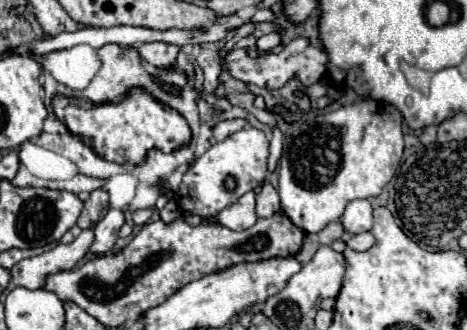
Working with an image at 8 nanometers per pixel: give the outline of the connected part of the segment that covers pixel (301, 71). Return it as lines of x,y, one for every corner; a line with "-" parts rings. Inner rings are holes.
297,38
297,40
289,42
279,54
259,54
259,56
251,56
247,52
247,48
235,48
231,52
227,52
225,58
223,58
225,70
229,70
229,74
235,80
241,80
245,86
255,84
255,86
261,86
261,88
267,88
267,90
283,88
291,78
299,78
299,82
303,86
311,86
321,76
325,76
327,64
329,64
329,60
327,60
325,50
311,46
311,42
307,38

